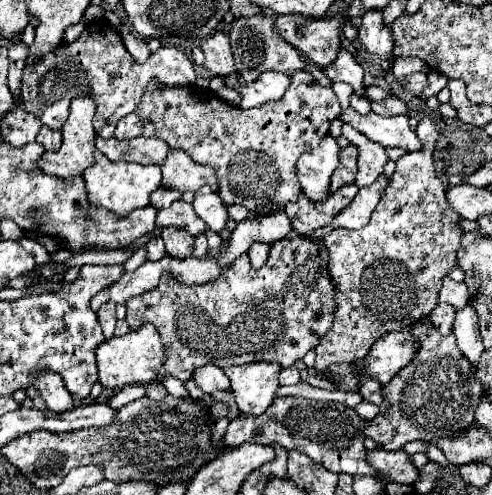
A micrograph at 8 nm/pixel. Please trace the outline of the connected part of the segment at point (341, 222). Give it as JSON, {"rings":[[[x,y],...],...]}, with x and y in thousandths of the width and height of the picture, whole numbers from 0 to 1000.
{"rings":[[[774,354],[774,358],[770,358],[762,370],[754,370],[750,378],[730,382],[730,390],[722,394],[722,402],[717,402],[717,410],[709,414],[709,422],[701,422],[693,434],[685,434],[681,446],[673,451],[673,459],[661,459],[661,463],[648,463],[648,467],[628,471],[628,483],[636,483],[636,487],[657,483],[657,479],[661,479],[673,463],[681,463],[681,459],[705,459],[705,463],[730,463],[730,459],[738,459],[738,455],[750,446],[758,422],[766,418],[766,406],[770,406],[774,394],[783,390],[787,374],[791,374],[791,358]]]}

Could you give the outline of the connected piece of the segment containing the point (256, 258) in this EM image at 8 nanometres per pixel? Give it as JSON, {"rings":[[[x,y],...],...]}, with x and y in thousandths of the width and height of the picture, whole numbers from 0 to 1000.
{"rings":[[[514,487],[514,495],[506,499],[506,523],[510,523],[510,535],[518,543],[526,543],[535,531],[539,531],[539,519],[547,515],[547,495],[539,495],[535,487]]]}

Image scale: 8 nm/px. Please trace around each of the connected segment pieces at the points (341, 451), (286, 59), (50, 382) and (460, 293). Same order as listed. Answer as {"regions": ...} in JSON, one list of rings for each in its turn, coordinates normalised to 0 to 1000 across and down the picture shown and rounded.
{"regions":[[[[563,802],[563,810],[526,842],[486,838],[465,855],[457,875],[457,899],[482,903],[494,895],[551,899],[571,895],[579,907],[608,907],[636,931],[657,935],[669,952],[693,960],[770,960],[750,931],[742,931],[738,899],[738,846],[722,826],[681,810],[632,810],[616,802]]],[[[543,18],[530,26],[530,34],[486,34],[470,46],[470,99],[478,115],[478,139],[486,152],[510,168],[518,164],[535,143],[571,143],[571,147],[596,147],[604,139],[620,139],[628,123],[616,115],[612,103],[604,103],[596,91],[587,91],[571,71],[559,63],[559,26],[547,26]]],[[[91,745],[91,754],[67,754],[67,782],[79,790],[96,814],[96,826],[104,830],[140,830],[152,822],[124,762],[116,762],[116,754],[104,745]]],[[[900,560],[900,580],[888,600],[892,612],[913,612],[925,624],[937,624],[945,612],[953,612],[953,592],[945,572],[929,572],[917,560]]]]}

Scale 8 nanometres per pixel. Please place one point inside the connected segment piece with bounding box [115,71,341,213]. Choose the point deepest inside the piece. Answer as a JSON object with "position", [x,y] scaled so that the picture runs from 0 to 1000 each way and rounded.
{"position":[516,305]}

